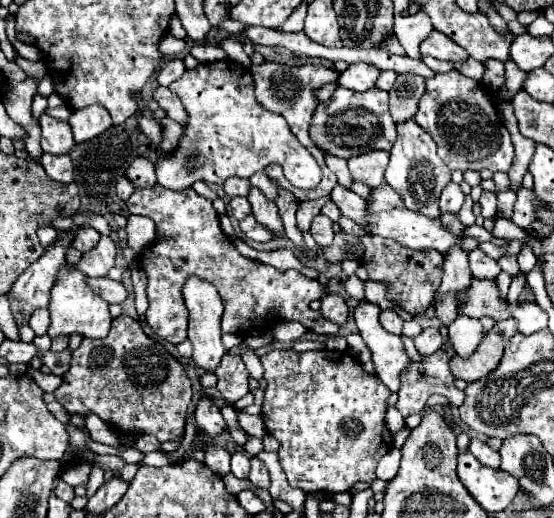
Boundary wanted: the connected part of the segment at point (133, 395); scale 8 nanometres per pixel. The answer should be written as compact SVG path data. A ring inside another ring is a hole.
M119 315L105 339L85 337L81 347L73 351L71 369L63 375L63 385L55 391L55 397L71 415L91 411L121 433L137 427L165 443L179 439L185 429L191 379L161 343L145 335L137 319Z

